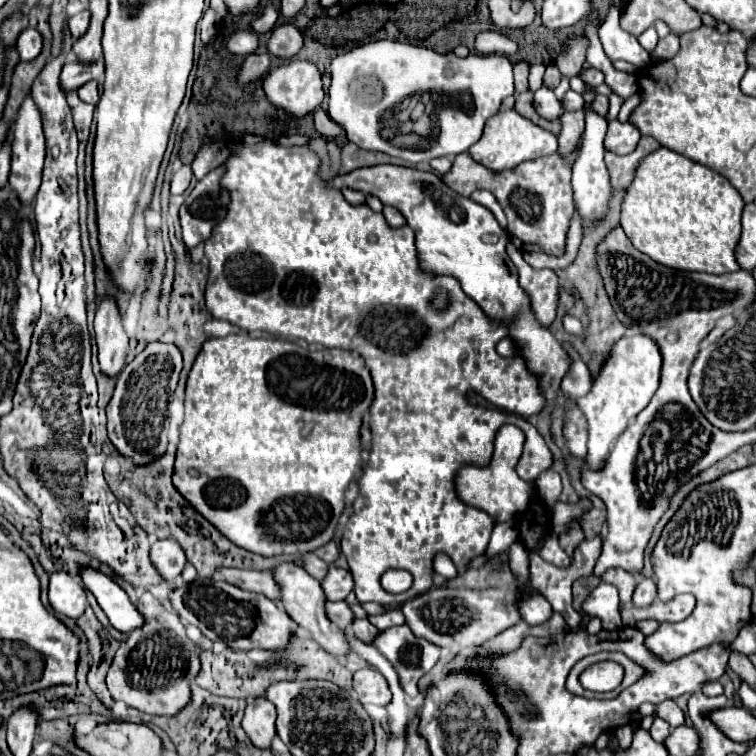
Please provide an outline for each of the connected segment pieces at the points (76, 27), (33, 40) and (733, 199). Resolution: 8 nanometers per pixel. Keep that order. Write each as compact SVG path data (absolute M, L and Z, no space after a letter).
M80 11L78 15L72 15L68 19L68 29L70 29L72 37L78 39L80 35L84 35L88 29L88 23L90 23L90 11Z
M32 27L24 29L16 39L16 49L22 61L34 61L42 51L42 35Z
M660 147L658 151L642 159L636 177L626 191L622 203L622 229L626 231L628 239L638 251L646 253L660 265L674 267L680 271L702 271L722 275L740 269L734 251L742 233L740 217L744 205L746 203L742 201L742 195L730 185L726 177L722 177L714 169L690 161L688 157L676 151Z

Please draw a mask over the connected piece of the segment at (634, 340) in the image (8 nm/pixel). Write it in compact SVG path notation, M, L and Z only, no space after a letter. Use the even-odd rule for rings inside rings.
M636 333L630 337L622 337L614 349L600 375L596 377L592 391L578 399L578 407L588 419L590 437L588 437L588 467L592 471L602 467L604 457L612 451L614 443L622 435L622 431L636 419L636 415L650 403L652 395L660 383L662 369L662 353L654 339L644 333Z

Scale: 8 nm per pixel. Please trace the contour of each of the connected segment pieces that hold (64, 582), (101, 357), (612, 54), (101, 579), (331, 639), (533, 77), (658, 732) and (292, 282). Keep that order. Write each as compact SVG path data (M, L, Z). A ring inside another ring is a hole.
M64 571L50 575L48 601L56 613L62 613L70 619L78 619L86 609L84 587Z
M104 297L96 309L94 317L98 361L106 375L114 377L120 373L128 349L128 335L122 327L122 317L118 305L112 297Z
M616 7L610 9L604 25L600 27L600 37L602 37L604 51L612 61L618 61L618 59L624 59L628 63L650 61L650 55L638 43L638 39L620 27L620 11Z
M84 567L80 571L80 577L84 581L84 587L88 591L92 591L94 597L98 599L100 607L104 609L104 613L110 619L114 629L118 629L122 633L130 633L146 623L142 613L124 593L124 589L116 581L112 581L108 575Z
M288 561L276 565L276 567L272 569L272 575L274 575L274 579L280 583L280 603L284 605L286 613L288 613L304 631L308 631L308 633L312 635L312 639L318 641L328 653L332 653L332 655L346 655L346 653L350 651L350 645L348 645L344 633L342 633L338 627L334 627L334 625L330 623L330 619L326 617L326 611L324 611L324 601L326 601L326 597L324 597L324 593L322 593L322 589L320 589L320 583L318 583L314 577L310 577L302 567L298 567L298 565L294 565L294 563L288 563Z
M532 65L530 67L530 91L538 91L542 87L542 77L544 77L544 65Z
M656 717L654 723L652 723L652 727L650 727L650 735L652 735L656 741L664 741L664 739L670 735L670 725L668 725L664 719Z
M266 139L264 143L256 145L256 147L244 147L240 151L240 155L232 157L226 163L226 175L222 179L222 185L226 189L230 189L230 205L228 205L228 215L222 223L218 223L218 227L213 229L212 235L206 241L206 257L210 261L210 277L208 277L208 285L206 285L206 307L208 311L220 319L220 321L228 321L236 327L242 327L246 331L266 331L272 333L280 339L306 339L308 343L320 343L324 347L342 347L342 349L350 349L350 351L358 351L370 373L374 379L374 387L376 387L376 397L374 403L370 407L370 429L372 429L372 451L369 453L369 468L362 473L358 479L359 495L354 501L354 515L348 521L348 531L344 531L340 549L344 553L344 557L350 561L350 571L354 577L354 593L360 603L374 602L380 605L388 605L388 603L402 603L408 601L416 595L422 595L424 591L428 591L432 587L432 557L436 553L446 553L450 555L450 559L454 561L454 565L458 567L460 575L464 575L468 571L468 563L482 555L486 551L492 527L494 527L494 519L490 515L486 515L480 509L474 509L466 503L462 503L458 499L458 495L454 493L454 475L462 465L480 465L484 467L490 461L482 461L482 459L490 459L492 457L492 449L494 449L494 437L496 431L504 425L504 423L512 423L516 427L520 427L526 435L526 445L524 445L524 453L516 465L516 471L520 475L520 479L534 483L538 479L540 473L544 473L546 469L552 467L554 463L554 455L548 449L548 445L544 443L542 435L534 429L534 425L528 423L528 417L538 415L544 407L546 407L546 397L542 395L540 389L540 379L538 375L530 373L524 359L522 357L514 357L514 359L506 359L500 357L496 353L496 343L500 339L504 339L510 331L510 325L504 321L496 321L490 319L488 315L484 315L484 311L472 301L468 299L462 289L458 279L452 279L450 275L428 275L418 267L418 251L414 245L414 231L410 231L410 227L400 227L400 229L392 229L382 213L374 213L368 205L350 205L340 191L336 189L328 189L326 181L322 181L316 175L320 161L318 157L308 149L308 147L280 147L274 145L270 139ZM436 287L444 287L448 289L450 297L452 297L452 305L446 311L434 311L430 309L430 297L434 293ZM388 569L406 569L414 575L414 585L398 595L392 595L388 591L382 589L380 585L380 577L384 571Z

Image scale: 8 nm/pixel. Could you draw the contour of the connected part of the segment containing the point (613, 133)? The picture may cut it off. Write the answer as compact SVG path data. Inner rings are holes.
M618 119L610 121L608 125L608 133L604 139L604 149L608 151L616 151L618 155L626 155L632 153L640 141L640 131L636 127L632 127L630 121L620 123Z

